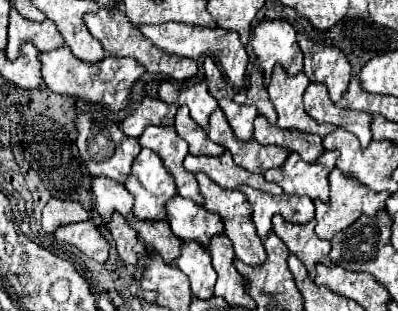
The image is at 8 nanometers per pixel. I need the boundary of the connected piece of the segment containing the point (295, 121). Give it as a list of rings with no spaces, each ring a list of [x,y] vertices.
[[[277,65],[273,69],[273,77],[267,91],[279,115],[277,125],[285,131],[301,131],[301,133],[327,137],[329,133],[333,133],[335,127],[313,121],[303,109],[303,93],[307,85],[309,85],[309,79],[303,73],[299,73],[297,77],[289,77],[283,67]]]

